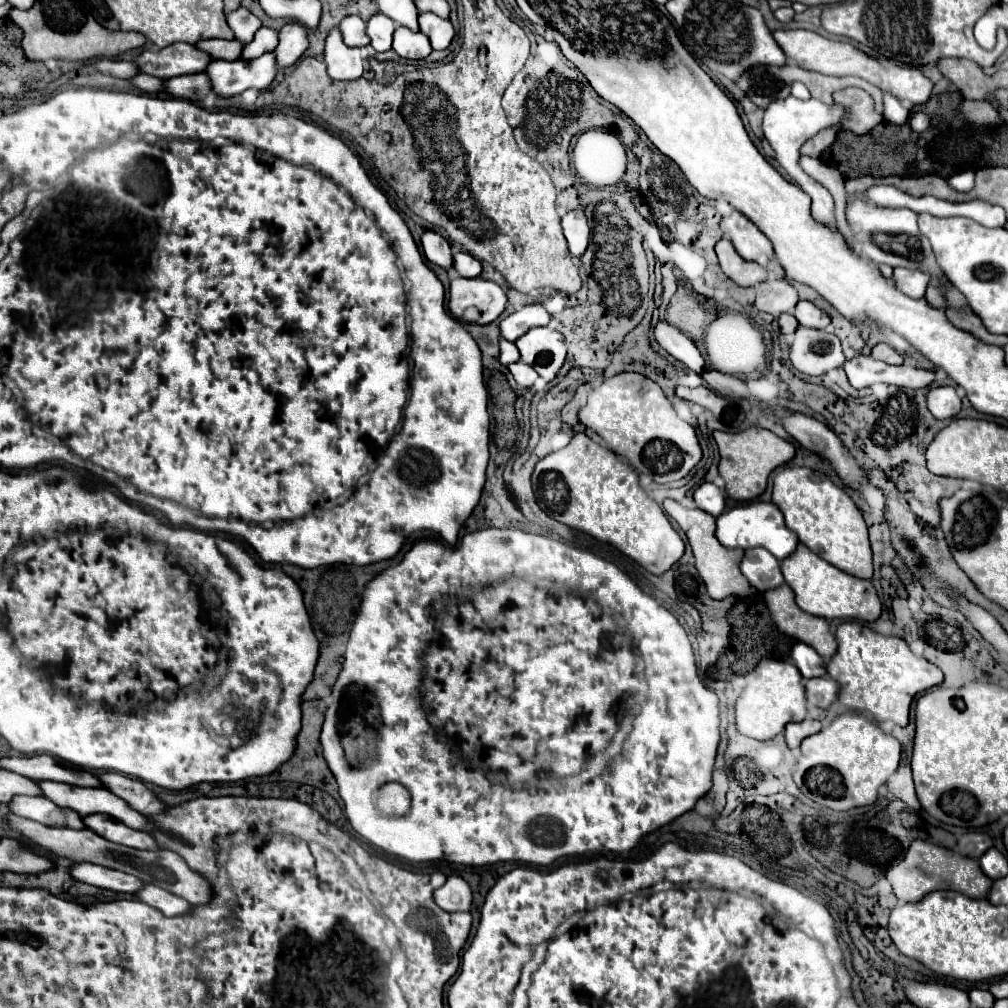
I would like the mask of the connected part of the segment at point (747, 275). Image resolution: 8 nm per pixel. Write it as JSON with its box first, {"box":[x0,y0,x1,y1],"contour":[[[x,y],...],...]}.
{"box":[716,239,766,287],"contour":[[[720,239],[716,243],[716,255],[720,259],[722,271],[740,287],[752,287],[760,281],[766,281],[766,269],[758,263],[742,259],[728,239]]]}

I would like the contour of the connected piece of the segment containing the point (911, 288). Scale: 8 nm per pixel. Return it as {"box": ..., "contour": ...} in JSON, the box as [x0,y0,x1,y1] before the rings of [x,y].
{"box":[894,267,928,299],"contour":[[[896,267],[894,269],[894,283],[904,295],[908,295],[912,299],[922,299],[926,293],[926,287],[928,287],[928,275],[922,271]]]}

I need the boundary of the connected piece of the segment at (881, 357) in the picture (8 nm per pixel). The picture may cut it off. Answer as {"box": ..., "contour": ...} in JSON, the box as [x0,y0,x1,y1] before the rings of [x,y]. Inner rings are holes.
{"box":[872,343,904,365],"contour":[[[878,343],[874,349],[872,349],[872,357],[878,359],[878,361],[886,361],[890,365],[902,365],[904,363],[904,357],[900,353],[896,353],[890,345],[886,343]]]}

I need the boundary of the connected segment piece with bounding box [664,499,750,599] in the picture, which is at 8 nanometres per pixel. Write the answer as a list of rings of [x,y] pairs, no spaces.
[[[666,499],[664,501],[664,509],[666,513],[680,525],[680,529],[686,533],[688,543],[694,551],[696,557],[696,569],[702,577],[702,581],[708,587],[708,593],[712,599],[726,599],[730,595],[734,597],[744,597],[746,591],[750,589],[750,583],[746,581],[746,577],[740,573],[740,561],[744,557],[742,549],[726,549],[720,545],[720,541],[716,539],[716,525],[714,525],[714,517],[702,509],[686,509],[680,503]]]

